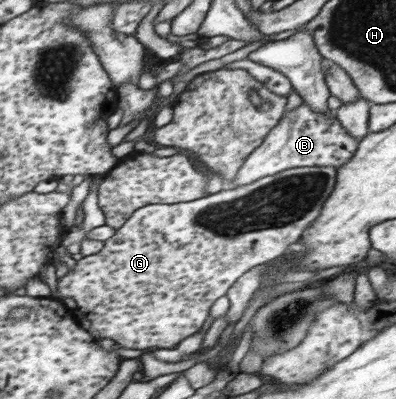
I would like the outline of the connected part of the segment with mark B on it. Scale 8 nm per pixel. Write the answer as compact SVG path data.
M301 103L298 107L285 113L285 117L273 127L272 131L264 138L264 141L244 159L237 172L237 177L231 182L223 184L223 189L237 189L243 185L249 185L257 179L270 176L280 171L294 167L337 167L343 166L349 158L353 157L359 139L353 138L336 119L333 110L317 113L307 103Z

